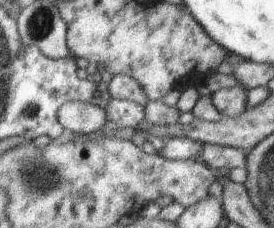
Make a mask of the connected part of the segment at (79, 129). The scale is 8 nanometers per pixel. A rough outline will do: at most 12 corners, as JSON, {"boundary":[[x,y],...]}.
{"boundary":[[94,102],[61,106],[60,124],[77,136],[91,135],[108,121]]}

